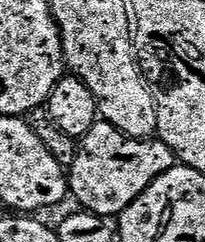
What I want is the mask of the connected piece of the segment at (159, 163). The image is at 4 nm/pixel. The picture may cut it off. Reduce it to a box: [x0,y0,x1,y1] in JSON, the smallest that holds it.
[67,119,178,219]

